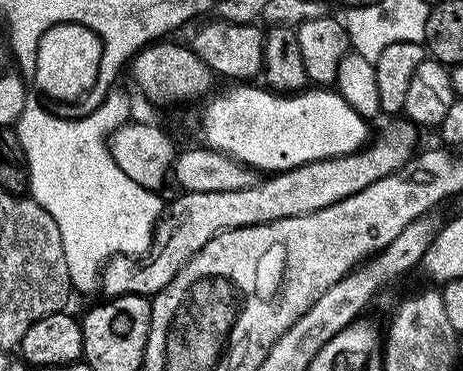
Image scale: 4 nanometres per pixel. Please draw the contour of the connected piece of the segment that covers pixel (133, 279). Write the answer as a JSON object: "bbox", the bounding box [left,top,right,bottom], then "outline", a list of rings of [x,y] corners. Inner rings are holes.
{"bbox":[100,120,419,298],"outline":[[[398,120],[378,138],[375,136],[365,147],[347,157],[333,157],[295,169],[285,169],[282,173],[262,179],[266,181],[259,180],[240,191],[179,192],[178,198],[169,202],[154,230],[148,256],[139,261],[131,256],[111,257],[101,270],[100,289],[106,292],[107,298],[120,297],[123,293],[150,297],[168,287],[168,283],[176,277],[176,271],[180,271],[180,267],[188,263],[188,259],[192,259],[192,255],[196,255],[204,243],[211,241],[217,233],[308,215],[312,211],[332,207],[332,203],[340,203],[340,199],[356,195],[356,191],[364,191],[364,187],[376,183],[376,179],[384,179],[401,169],[419,148],[419,126],[412,121]]]}

